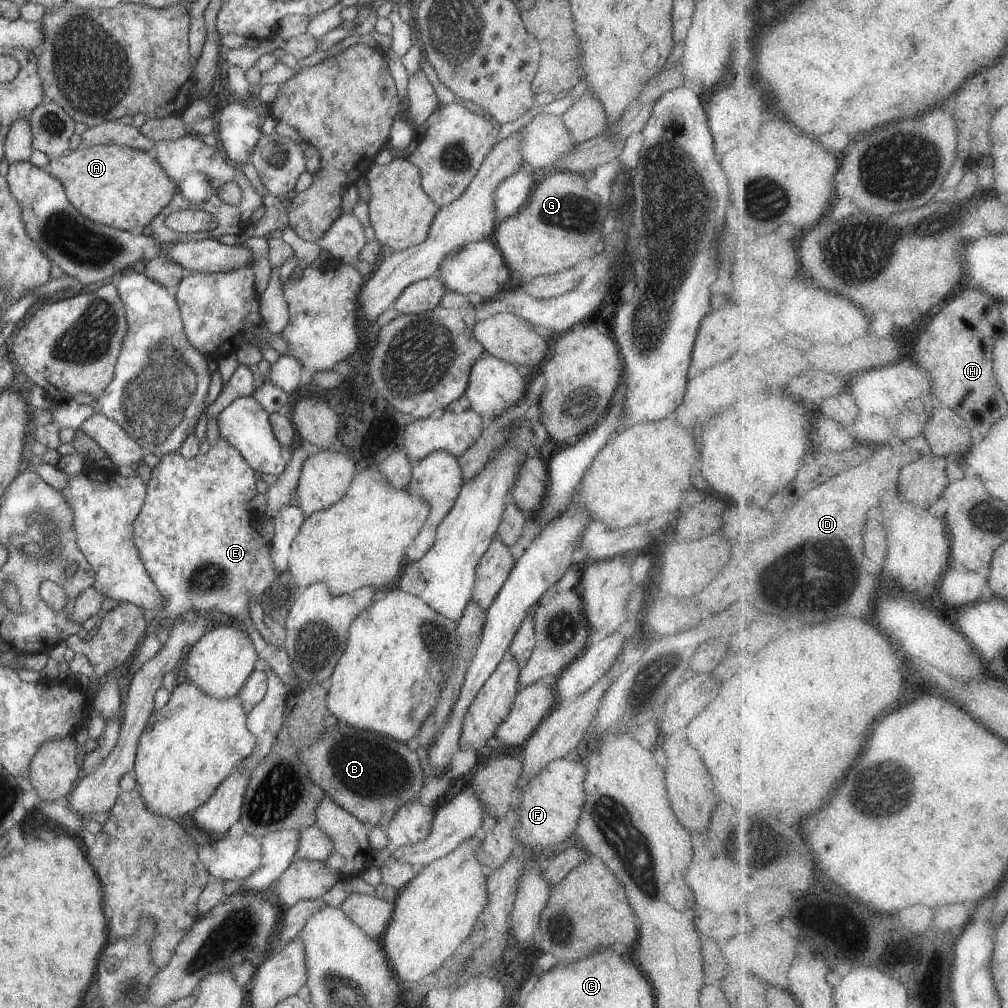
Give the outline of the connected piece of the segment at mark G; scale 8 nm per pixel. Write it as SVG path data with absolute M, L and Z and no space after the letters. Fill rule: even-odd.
M568 171L543 174L518 214L499 219L491 241L518 280L580 268L584 258L596 254L592 246L596 240L602 240L600 236L606 236L602 222L608 212L600 204L600 198L586 190L587 179L588 176Z

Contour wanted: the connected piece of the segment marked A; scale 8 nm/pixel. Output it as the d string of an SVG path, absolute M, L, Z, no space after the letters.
M108 144L79 147L52 159L45 171L62 182L72 206L94 222L139 233L176 196L178 186L148 151Z

